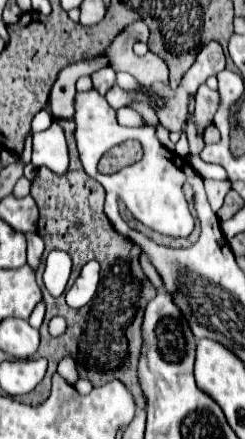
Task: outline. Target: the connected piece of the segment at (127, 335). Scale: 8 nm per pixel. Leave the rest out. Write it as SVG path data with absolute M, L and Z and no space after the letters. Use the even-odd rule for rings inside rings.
M55 119L67 137L69 143L69 171L63 177L57 177L49 169L41 167L37 169L37 177L31 183L31 195L39 207L39 235L45 241L45 253L43 259L49 255L51 249L67 251L73 259L73 273L69 277L67 289L77 279L81 267L97 259L101 265L101 281L95 297L81 309L75 311L67 307L65 295L59 299L45 297L47 313L45 321L41 325L41 345L35 353L35 357L45 357L49 361L49 375L55 373L57 363L63 357L73 357L77 361L79 379L89 379L93 387L105 385L109 381L121 381L129 393L135 397L137 415L145 413L145 397L141 393L141 387L137 383L137 359L141 351L141 321L147 301L151 301L157 295L157 289L147 281L139 267L139 255L141 249L119 235L109 219L103 213L103 201L105 201L105 189L89 179L89 175L83 171L77 147L75 147L75 123L73 119ZM61 315L67 321L67 329L61 337L49 335L49 321L51 317Z

